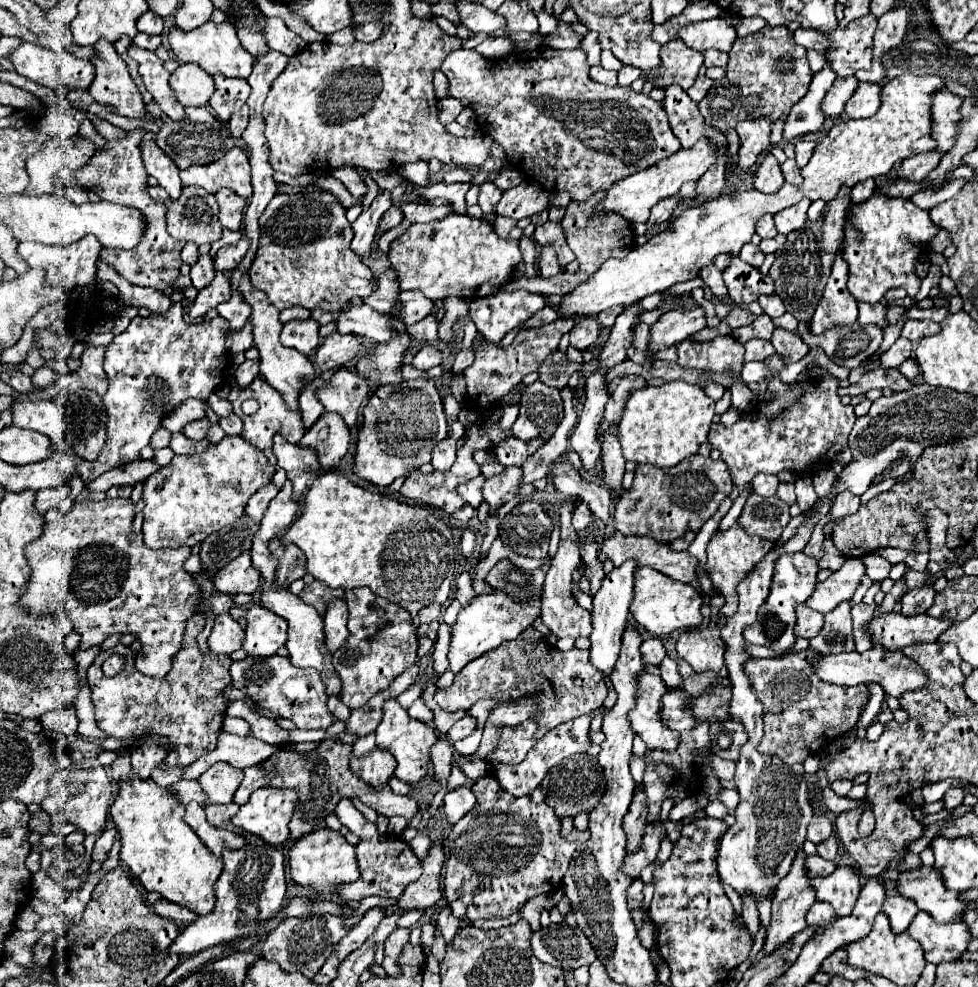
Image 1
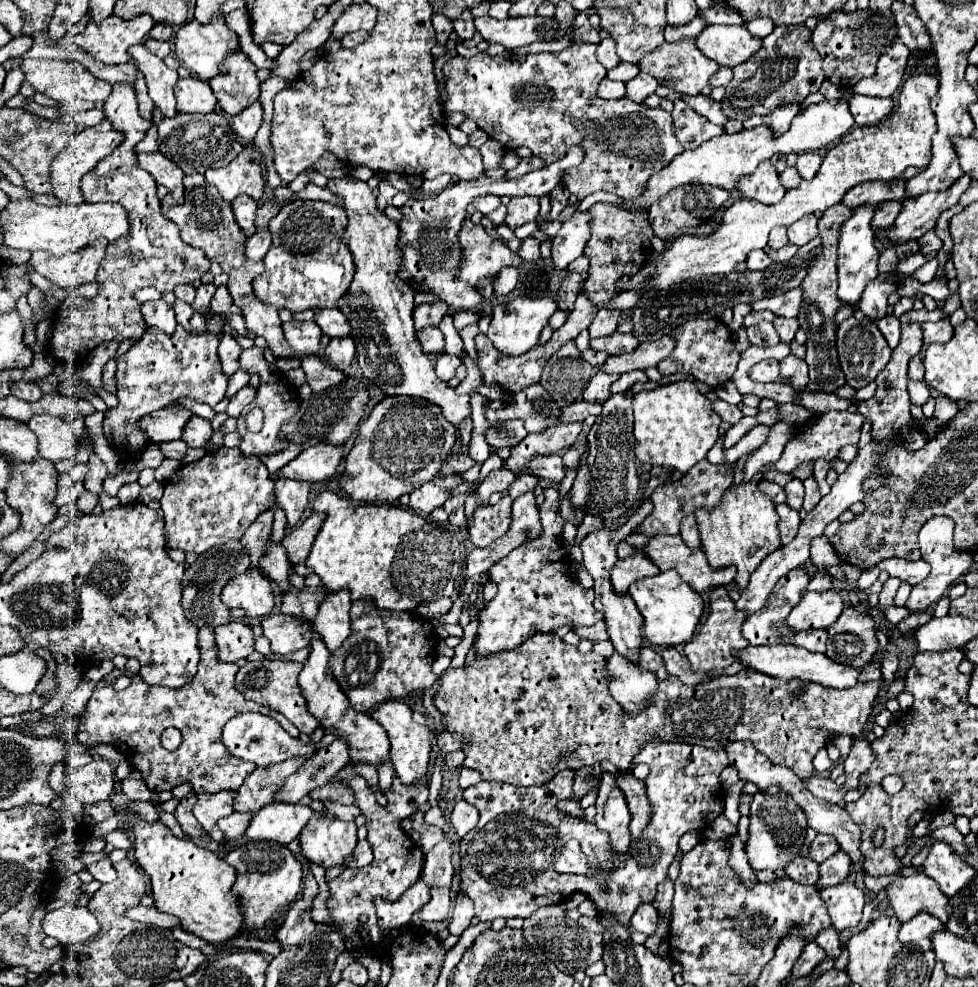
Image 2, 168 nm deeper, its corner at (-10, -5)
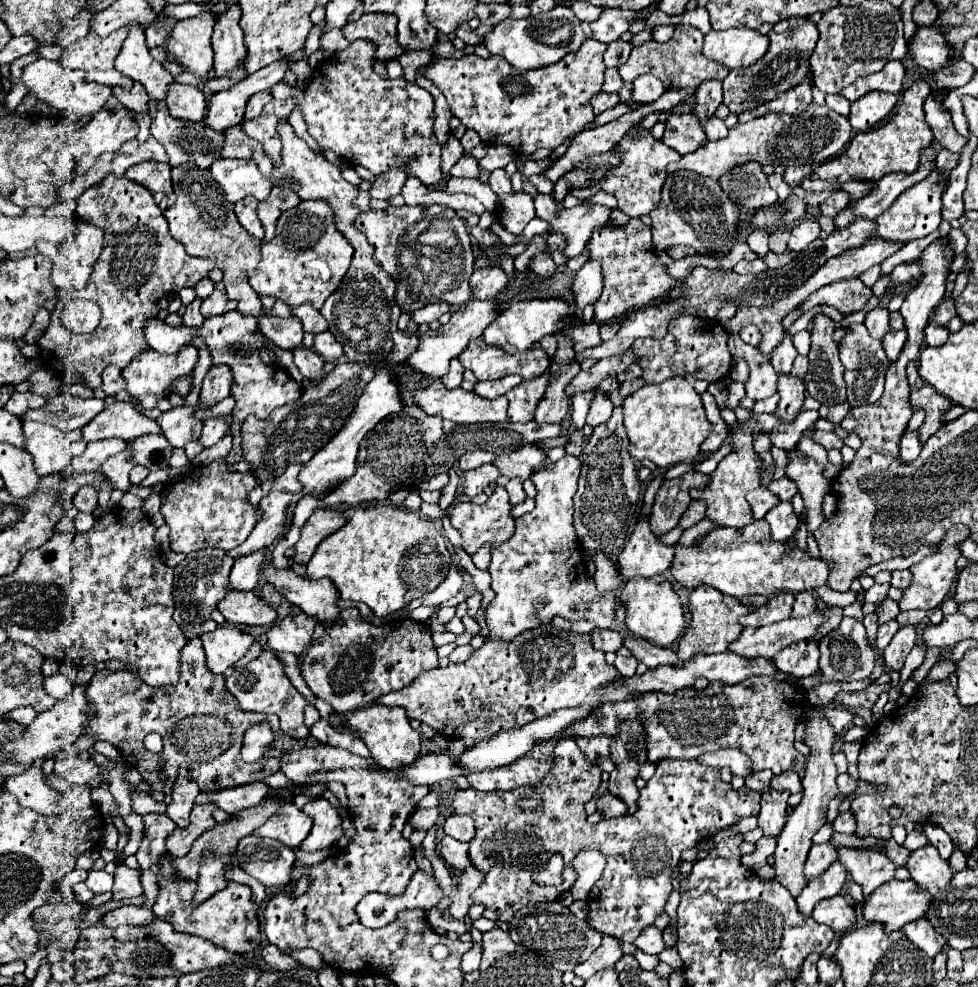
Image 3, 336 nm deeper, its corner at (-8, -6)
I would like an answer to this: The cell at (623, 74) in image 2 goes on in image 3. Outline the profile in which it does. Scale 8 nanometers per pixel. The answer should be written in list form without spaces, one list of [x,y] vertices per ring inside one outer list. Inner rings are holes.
[[[606,69],[606,79],[604,79],[604,85],[602,85],[602,91],[618,93],[620,87],[622,87],[622,79],[618,75],[618,69]]]

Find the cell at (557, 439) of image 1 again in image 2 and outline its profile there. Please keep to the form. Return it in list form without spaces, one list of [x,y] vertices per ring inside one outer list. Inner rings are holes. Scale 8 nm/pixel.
[[[522,474],[522,476],[518,476],[518,478],[512,482],[512,486],[510,486],[510,490],[508,490],[508,496],[510,496],[510,498],[516,498],[516,496],[520,496],[520,494],[534,492],[536,484],[538,484],[538,478],[532,478],[530,474]]]

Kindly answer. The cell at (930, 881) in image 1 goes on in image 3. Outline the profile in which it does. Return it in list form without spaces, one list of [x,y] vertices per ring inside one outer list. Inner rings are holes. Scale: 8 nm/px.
[[[890,881],[878,887],[862,903],[864,919],[870,923],[882,923],[886,933],[900,931],[906,923],[924,917],[930,907],[930,895],[914,887],[914,881]]]

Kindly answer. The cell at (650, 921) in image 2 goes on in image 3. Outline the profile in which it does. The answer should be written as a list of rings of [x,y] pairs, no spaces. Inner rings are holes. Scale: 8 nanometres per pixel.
[[[650,927],[650,929],[642,931],[642,935],[634,941],[634,945],[648,955],[658,955],[666,948],[663,941],[663,931],[656,929],[656,927]]]

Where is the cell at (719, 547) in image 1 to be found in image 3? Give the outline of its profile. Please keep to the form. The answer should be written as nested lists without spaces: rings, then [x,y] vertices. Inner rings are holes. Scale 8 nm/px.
[[[736,421],[734,425],[728,425],[728,433],[730,433],[730,445],[732,451],[718,463],[716,471],[710,475],[710,483],[706,483],[706,487],[702,489],[694,489],[690,491],[690,495],[694,499],[702,499],[708,505],[706,517],[718,525],[724,527],[736,527],[742,529],[746,523],[754,523],[752,511],[748,501],[744,499],[746,493],[750,489],[758,489],[760,487],[760,457],[756,455],[752,443],[754,443],[754,435],[752,435],[752,427],[748,423]]]

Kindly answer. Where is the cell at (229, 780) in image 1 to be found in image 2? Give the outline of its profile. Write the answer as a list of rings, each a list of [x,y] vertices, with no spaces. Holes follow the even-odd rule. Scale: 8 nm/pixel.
[[[220,790],[220,794],[196,794],[198,802],[194,806],[194,816],[202,828],[216,840],[224,840],[224,834],[216,828],[216,822],[234,812],[236,790]]]

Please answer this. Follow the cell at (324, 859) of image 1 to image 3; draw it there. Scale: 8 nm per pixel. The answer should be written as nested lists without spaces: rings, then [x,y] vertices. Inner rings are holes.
[[[312,799],[302,807],[302,811],[314,821],[310,835],[302,841],[302,851],[320,851],[332,847],[342,833],[342,817],[332,809],[326,799]]]

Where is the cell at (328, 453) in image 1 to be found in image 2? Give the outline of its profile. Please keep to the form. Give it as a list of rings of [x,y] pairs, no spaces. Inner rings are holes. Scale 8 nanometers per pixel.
[[[320,442],[318,446],[310,446],[302,450],[292,462],[280,468],[272,478],[294,478],[306,482],[328,480],[338,474],[338,466],[344,458],[344,444],[332,446],[328,442]]]

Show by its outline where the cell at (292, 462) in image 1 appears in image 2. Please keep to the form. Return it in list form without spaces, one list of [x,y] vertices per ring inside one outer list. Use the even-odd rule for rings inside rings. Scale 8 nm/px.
[[[288,478],[276,480],[276,504],[280,504],[286,510],[288,528],[294,528],[300,522],[302,512],[308,506],[310,488],[312,488],[312,482],[296,482]]]

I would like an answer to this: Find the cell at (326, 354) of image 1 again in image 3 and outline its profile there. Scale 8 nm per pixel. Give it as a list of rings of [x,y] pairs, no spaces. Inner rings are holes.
[[[330,331],[318,333],[318,335],[314,337],[314,351],[316,351],[318,355],[322,355],[326,361],[336,361],[336,359],[340,359],[340,357],[344,355],[342,345],[334,339],[334,335],[332,335]]]

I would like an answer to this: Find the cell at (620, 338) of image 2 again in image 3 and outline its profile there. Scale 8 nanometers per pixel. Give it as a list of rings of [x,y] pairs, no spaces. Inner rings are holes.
[[[576,325],[574,331],[570,331],[570,339],[574,339],[574,351],[584,351],[588,347],[596,347],[602,343],[598,335],[598,325]]]

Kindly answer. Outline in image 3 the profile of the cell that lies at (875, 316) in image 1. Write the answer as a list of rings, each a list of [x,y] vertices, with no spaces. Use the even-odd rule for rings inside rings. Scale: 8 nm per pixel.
[[[890,329],[890,331],[886,333],[882,345],[884,345],[884,351],[886,351],[886,355],[888,355],[890,361],[896,361],[896,359],[898,359],[904,343],[906,343],[906,331],[904,331],[904,329],[902,329],[902,331]]]

